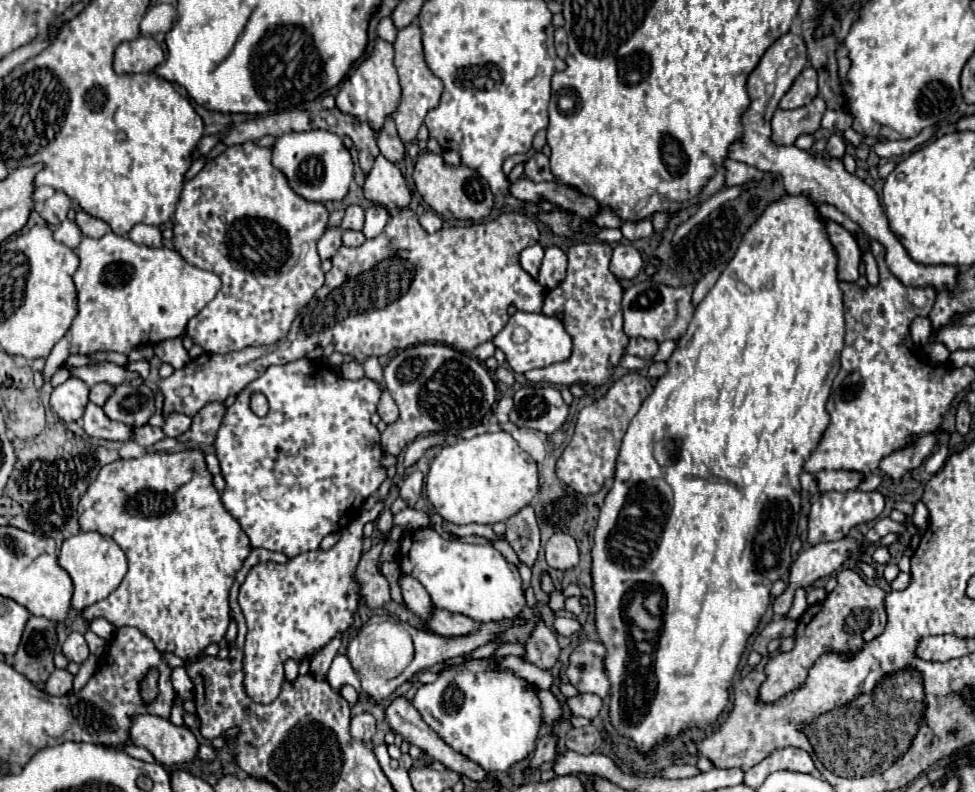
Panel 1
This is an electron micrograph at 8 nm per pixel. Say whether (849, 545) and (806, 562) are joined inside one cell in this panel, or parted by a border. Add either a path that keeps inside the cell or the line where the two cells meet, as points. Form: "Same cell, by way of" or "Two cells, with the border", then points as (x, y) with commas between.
Same cell, by way of (828, 548)

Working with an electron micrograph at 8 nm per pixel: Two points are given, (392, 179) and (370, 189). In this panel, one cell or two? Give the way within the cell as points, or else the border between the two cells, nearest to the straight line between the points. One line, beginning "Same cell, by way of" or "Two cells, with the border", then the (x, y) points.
Same cell, by way of (388, 179)

